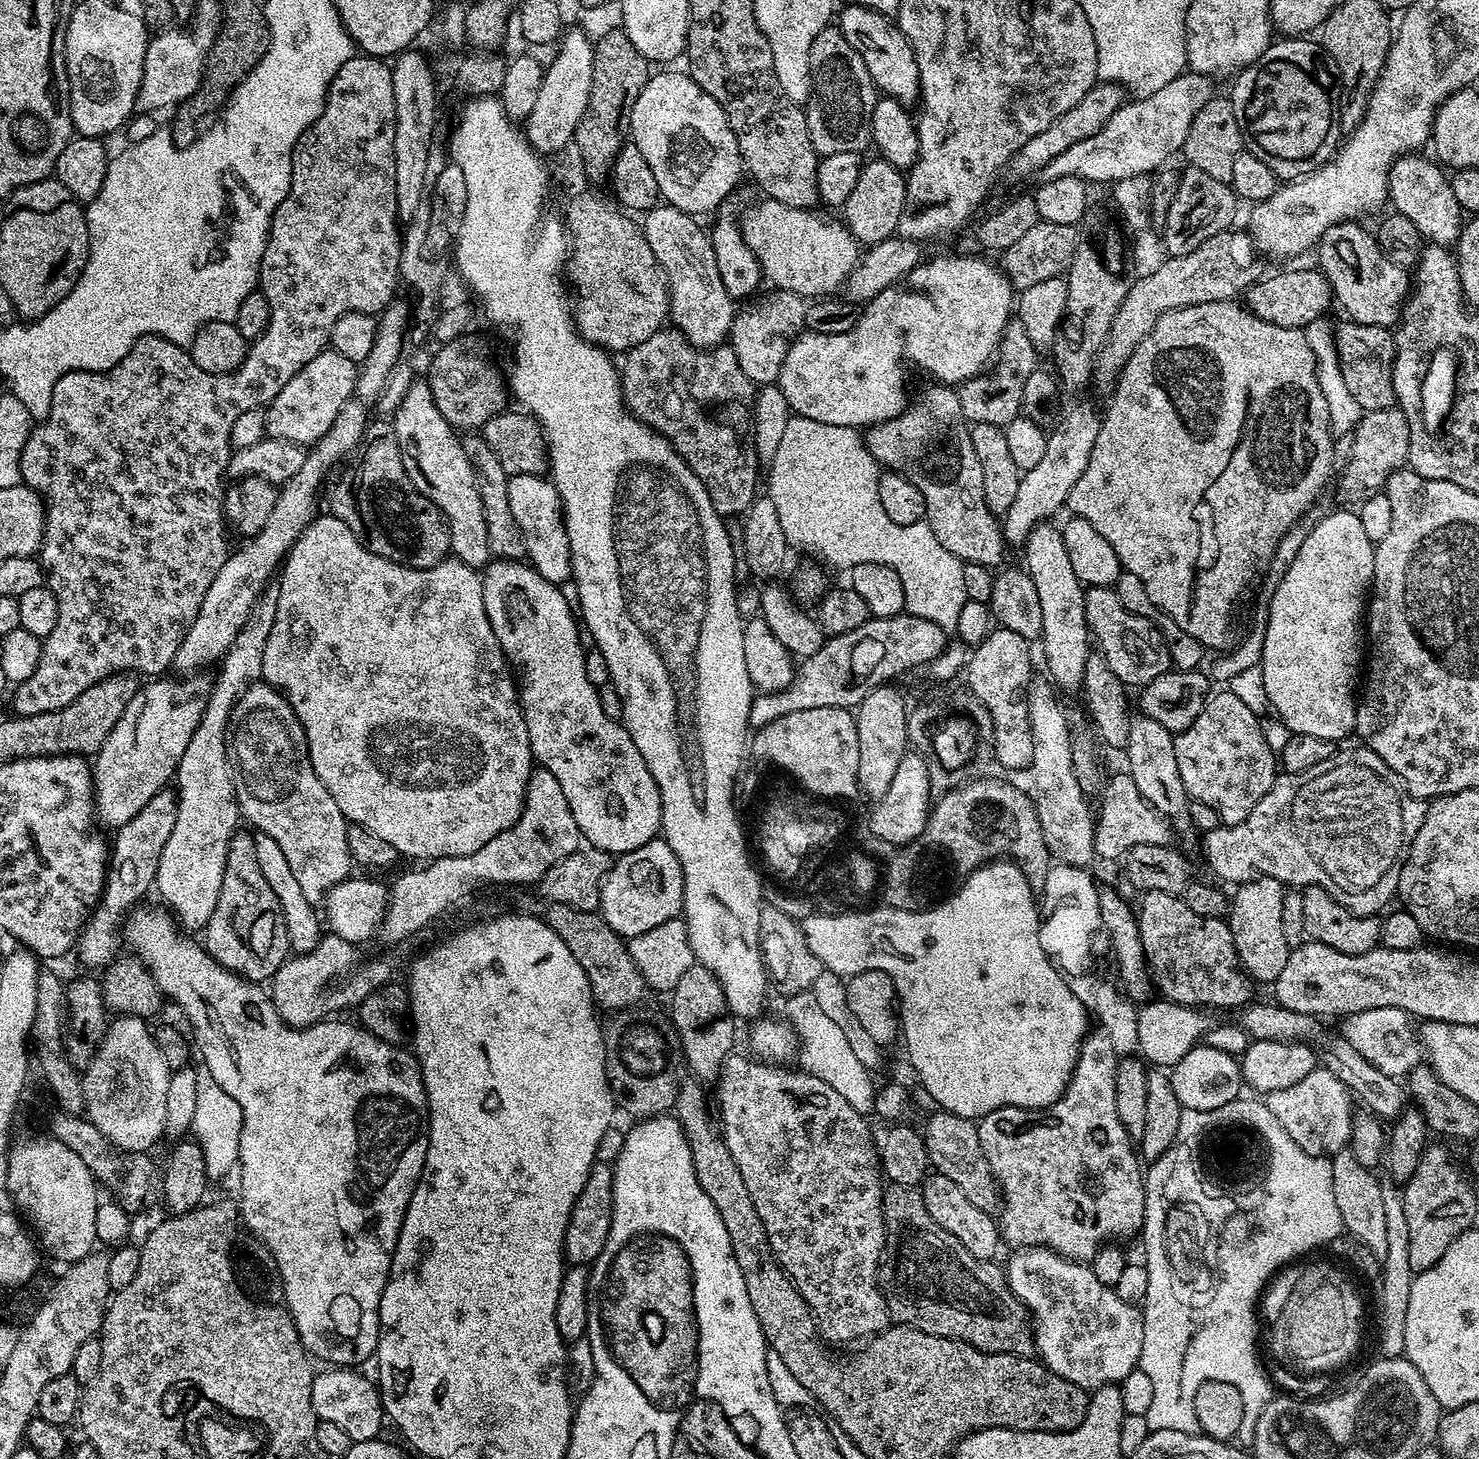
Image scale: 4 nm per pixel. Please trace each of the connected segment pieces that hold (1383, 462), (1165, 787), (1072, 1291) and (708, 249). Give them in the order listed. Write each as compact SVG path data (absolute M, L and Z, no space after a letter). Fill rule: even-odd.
M1403 407L1364 412L1359 424L1351 433L1351 448L1344 473L1340 476L1340 492L1348 500L1359 502L1387 485L1392 472L1398 472L1408 463L1410 450L1410 426L1408 413Z
M1133 714L1130 718L1130 738L1126 749L1128 765L1126 771L1134 778L1134 786L1138 786L1138 794L1146 798L1169 821L1182 822L1188 820L1190 797L1186 786L1182 786L1182 774L1178 774L1178 758L1174 758L1174 736L1162 726L1154 722L1154 718L1143 714Z
M1042 1247L1015 1249L1006 1263L1005 1275L1012 1293L1029 1310L1033 1320L1033 1343L1039 1359L1050 1370L1084 1391L1093 1392L1106 1384L1118 1384L1139 1367L1145 1338L1143 1311L1118 1298L1115 1289L1098 1281L1092 1268L1084 1262L1058 1255Z
M664 202L643 213L642 227L646 242L650 242L650 250L654 250L654 258L660 263L660 270L668 281L668 314L671 327L681 332L695 348L719 348L729 339L732 320L738 308L723 285L712 249L712 237L696 220L699 219L693 213L683 212Z

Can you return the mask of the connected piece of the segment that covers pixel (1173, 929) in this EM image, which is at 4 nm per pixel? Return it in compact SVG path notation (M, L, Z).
M1154 890L1153 892L1145 892L1139 897L1140 908L1138 904L1138 919L1140 922L1140 946L1144 950L1144 957L1148 959L1148 970L1150 973L1150 980L1153 985L1156 984L1160 987L1159 995L1167 1001L1172 1001L1176 1004L1183 1004L1189 1006L1206 1006L1209 1004L1212 1008L1233 1008L1238 1010L1245 1004L1249 1003L1253 999L1252 987L1254 987L1253 981L1250 979L1247 972L1240 967L1240 959L1236 953L1236 947L1234 946L1234 938L1230 934L1228 929L1227 919L1221 917L1214 918L1202 918L1202 914L1194 914L1194 910L1190 910L1190 906L1186 906L1186 902L1179 896L1166 894L1162 890Z

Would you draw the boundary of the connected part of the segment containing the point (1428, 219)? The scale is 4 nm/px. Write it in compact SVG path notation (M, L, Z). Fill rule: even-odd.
M1424 154L1398 157L1388 172L1388 199L1395 211L1401 212L1410 218L1410 222L1414 222L1414 226L1418 226L1425 241L1452 246L1460 237L1462 209L1458 198L1454 198L1449 173L1435 159L1427 160Z

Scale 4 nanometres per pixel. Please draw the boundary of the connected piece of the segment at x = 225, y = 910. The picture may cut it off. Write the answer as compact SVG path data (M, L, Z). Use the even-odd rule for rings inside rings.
M245 830L237 831L236 837L230 842L230 850L226 856L226 870L222 878L222 890L218 894L218 906L214 906L214 914L210 914L210 922L202 932L202 943L209 954L228 972L243 976L253 982L268 982L276 975L285 960L289 959L290 949L287 928L283 922L282 906L274 896L270 885L262 876L255 854L253 833Z

